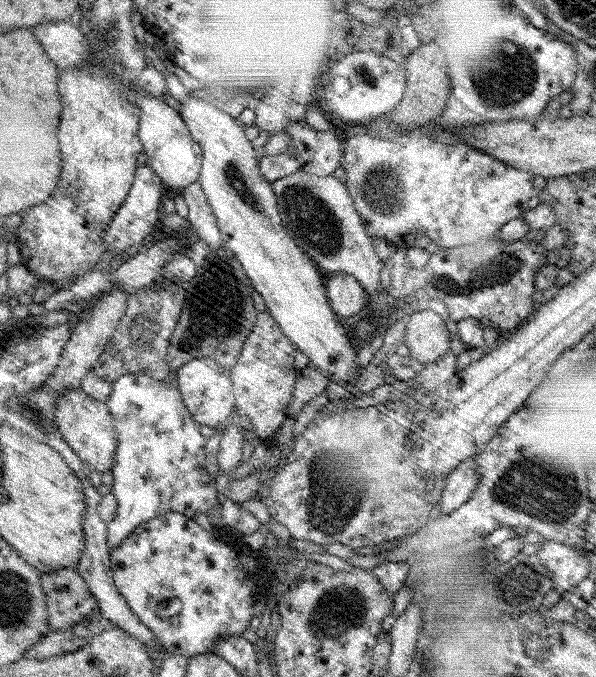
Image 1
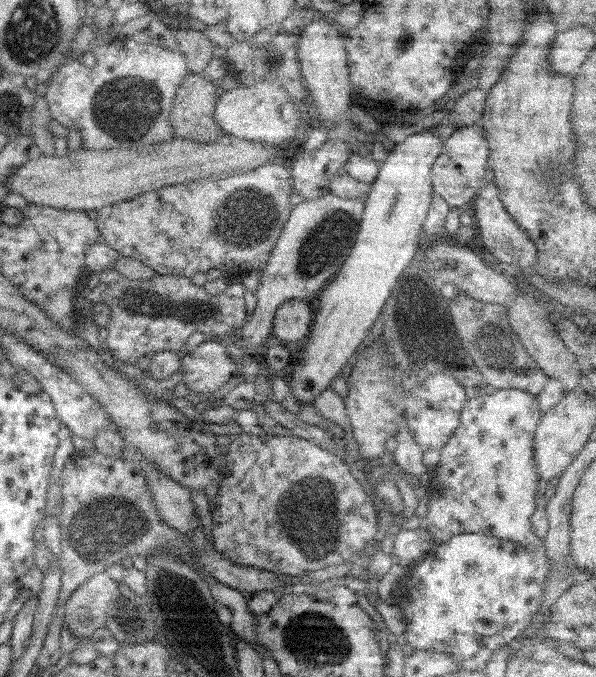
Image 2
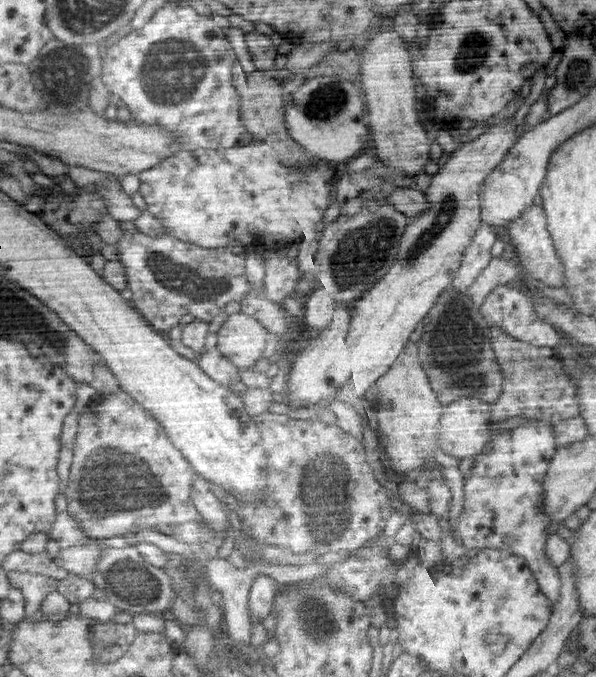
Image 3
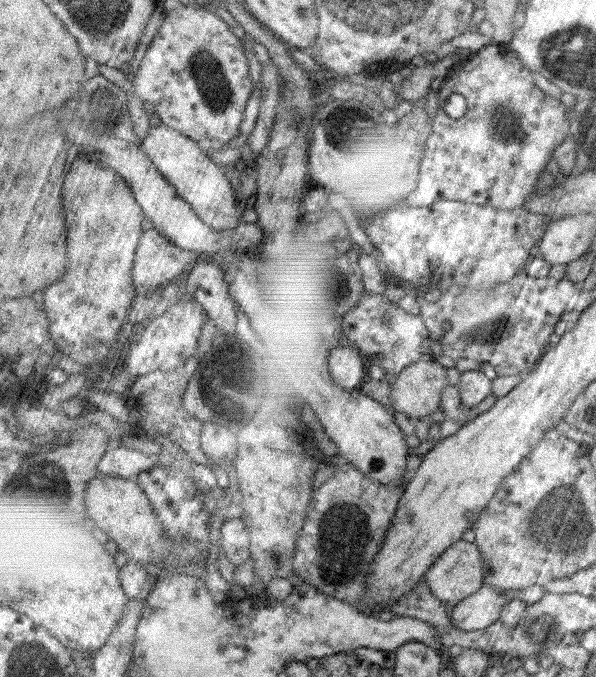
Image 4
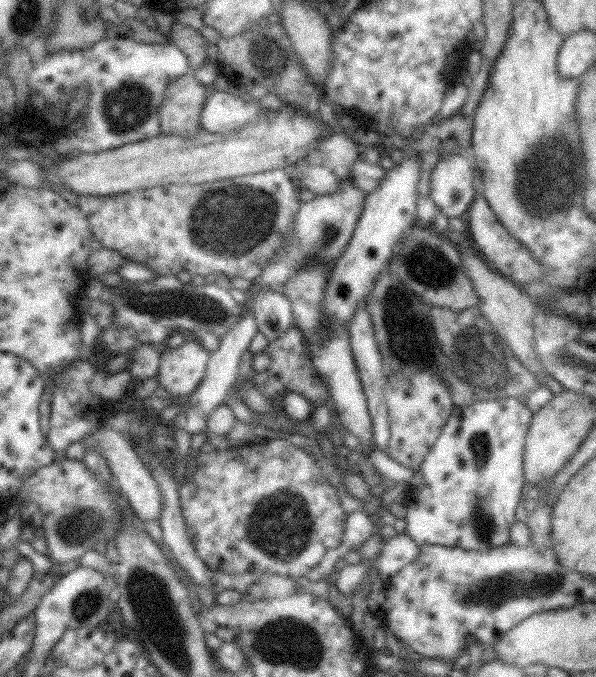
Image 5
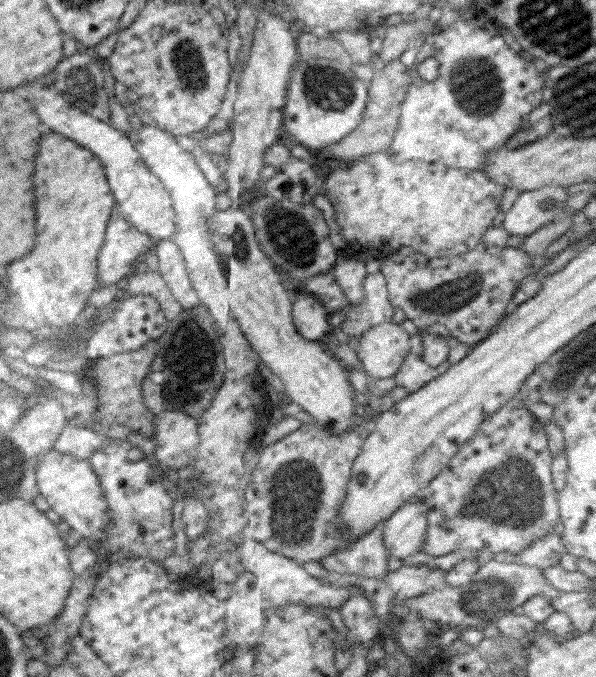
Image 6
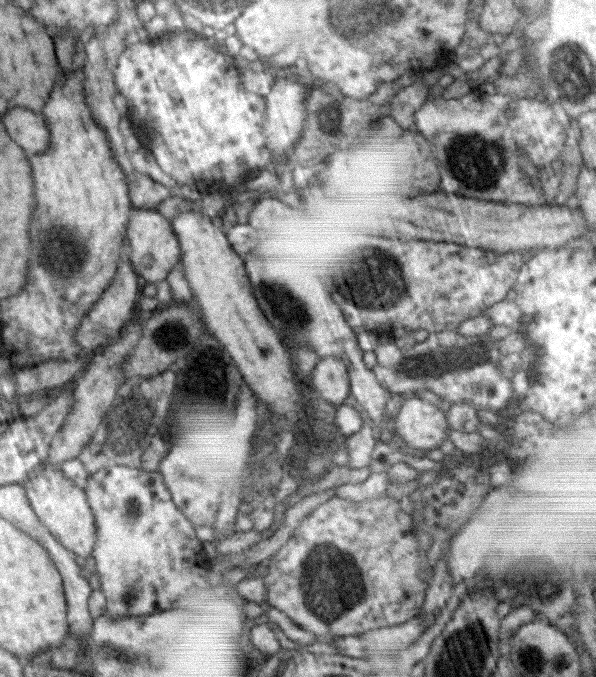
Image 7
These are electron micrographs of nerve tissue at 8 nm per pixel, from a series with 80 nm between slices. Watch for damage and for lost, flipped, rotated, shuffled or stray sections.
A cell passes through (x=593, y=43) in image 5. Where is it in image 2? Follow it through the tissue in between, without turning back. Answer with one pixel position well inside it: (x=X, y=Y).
(x=568, y=50)

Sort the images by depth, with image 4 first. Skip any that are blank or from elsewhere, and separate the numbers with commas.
4, 6, 3, 1, 2, 7, 5

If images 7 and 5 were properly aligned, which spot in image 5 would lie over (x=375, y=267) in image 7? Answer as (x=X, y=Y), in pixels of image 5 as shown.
(x=229, y=209)

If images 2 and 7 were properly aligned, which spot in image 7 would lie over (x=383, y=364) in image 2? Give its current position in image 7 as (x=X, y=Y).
(x=242, y=434)

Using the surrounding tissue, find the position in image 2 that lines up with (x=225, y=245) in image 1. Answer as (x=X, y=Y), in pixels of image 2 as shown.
(x=410, y=267)

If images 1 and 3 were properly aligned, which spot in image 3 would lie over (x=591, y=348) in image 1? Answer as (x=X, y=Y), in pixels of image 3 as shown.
(x=71, y=344)

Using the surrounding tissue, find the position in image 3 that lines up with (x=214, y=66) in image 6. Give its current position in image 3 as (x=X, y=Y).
(x=447, y=52)

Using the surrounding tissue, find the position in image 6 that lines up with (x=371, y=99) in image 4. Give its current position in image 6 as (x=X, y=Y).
(x=345, y=58)

